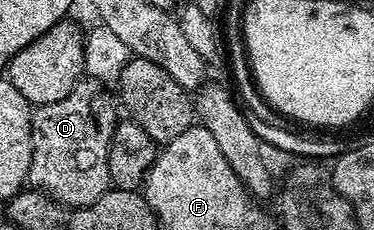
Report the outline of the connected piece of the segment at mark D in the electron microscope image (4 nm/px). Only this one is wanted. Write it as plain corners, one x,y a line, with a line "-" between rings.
80,80
64,96
64,100
56,100
47,106
39,106
33,111
30,119
32,132
32,164
30,165
29,185
40,188
42,193
49,194
55,202
63,206
90,206
100,196
111,189
108,156
110,141
114,128
120,121
120,115
114,111
114,102
106,95
107,87
95,80

